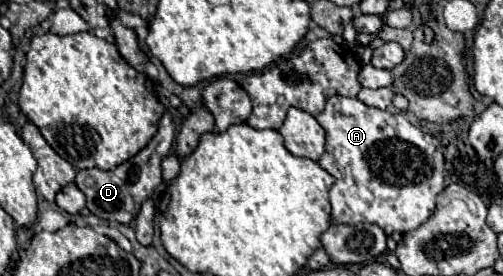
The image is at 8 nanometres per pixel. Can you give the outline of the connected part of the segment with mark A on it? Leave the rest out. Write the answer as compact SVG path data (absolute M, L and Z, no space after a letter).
M341 95L327 99L325 109L317 115L317 121L327 133L327 151L321 155L319 165L335 177L335 183L329 191L333 207L331 219L335 223L377 223L387 235L391 235L393 231L413 231L431 217L431 213L435 211L435 197L445 187L443 147L433 135L411 125L403 113L373 109L359 99Z

